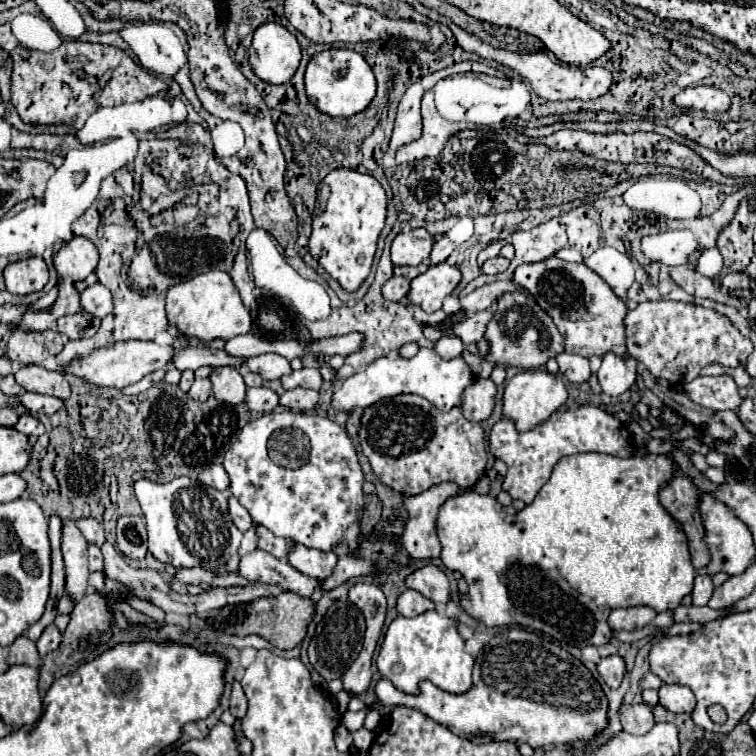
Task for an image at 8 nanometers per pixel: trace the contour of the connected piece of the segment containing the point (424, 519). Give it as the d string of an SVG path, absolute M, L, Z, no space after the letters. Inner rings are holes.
M442 483L416 497L406 497L404 507L408 511L406 531L402 537L402 549L412 559L438 559L440 541L436 537L436 513L438 507L458 493L464 493L458 485Z

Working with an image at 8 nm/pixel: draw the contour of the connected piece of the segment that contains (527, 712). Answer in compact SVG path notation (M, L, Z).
M510 627L484 645L484 649L476 655L474 663L474 685L466 693L448 693L432 685L430 681L420 681L418 693L410 695L392 685L390 679L380 679L376 685L376 695L380 705L394 707L404 705L410 709L418 709L426 717L434 719L436 723L444 725L458 737L476 737L476 735L490 735L496 741L524 741L530 747L544 747L544 745L566 745L578 739L592 739L598 731L606 727L606 709L608 701L602 693L600 683L590 675L590 671L574 659L568 651L560 645L530 633L522 627Z

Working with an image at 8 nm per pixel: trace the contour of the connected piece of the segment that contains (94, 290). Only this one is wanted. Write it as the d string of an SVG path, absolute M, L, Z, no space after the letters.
M100 283L86 287L82 293L82 309L94 317L100 317L100 319L106 317L112 311L110 291Z

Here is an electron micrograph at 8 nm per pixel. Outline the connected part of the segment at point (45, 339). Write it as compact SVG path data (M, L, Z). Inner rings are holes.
M14 329L8 339L8 359L22 365L40 365L46 357L58 355L64 347L62 335L56 329L24 331Z

